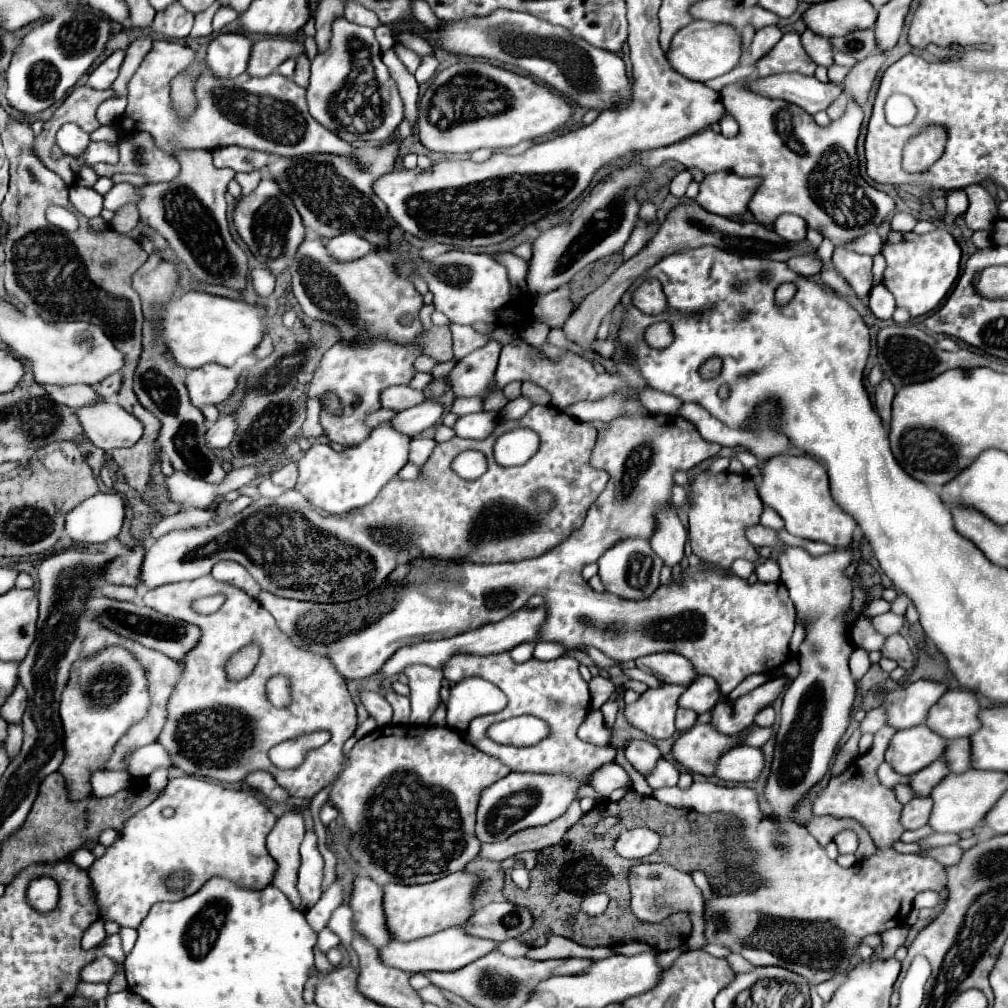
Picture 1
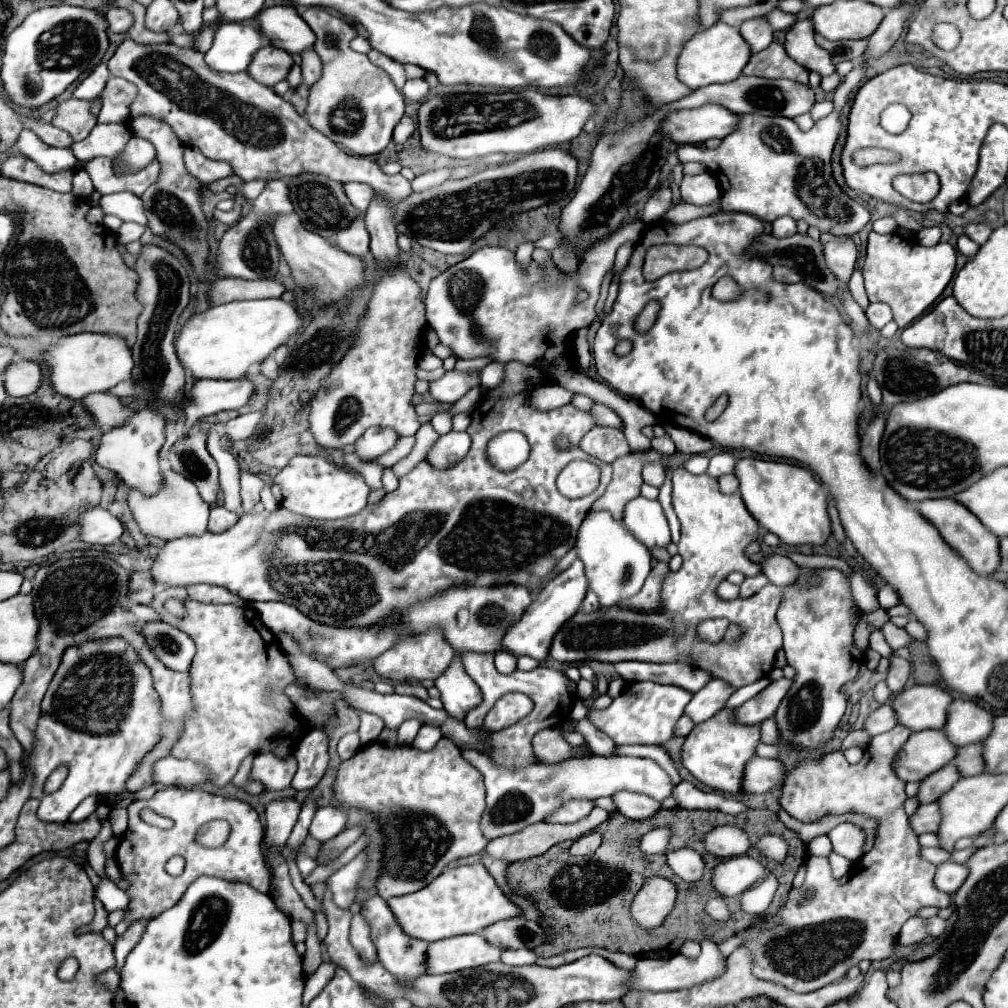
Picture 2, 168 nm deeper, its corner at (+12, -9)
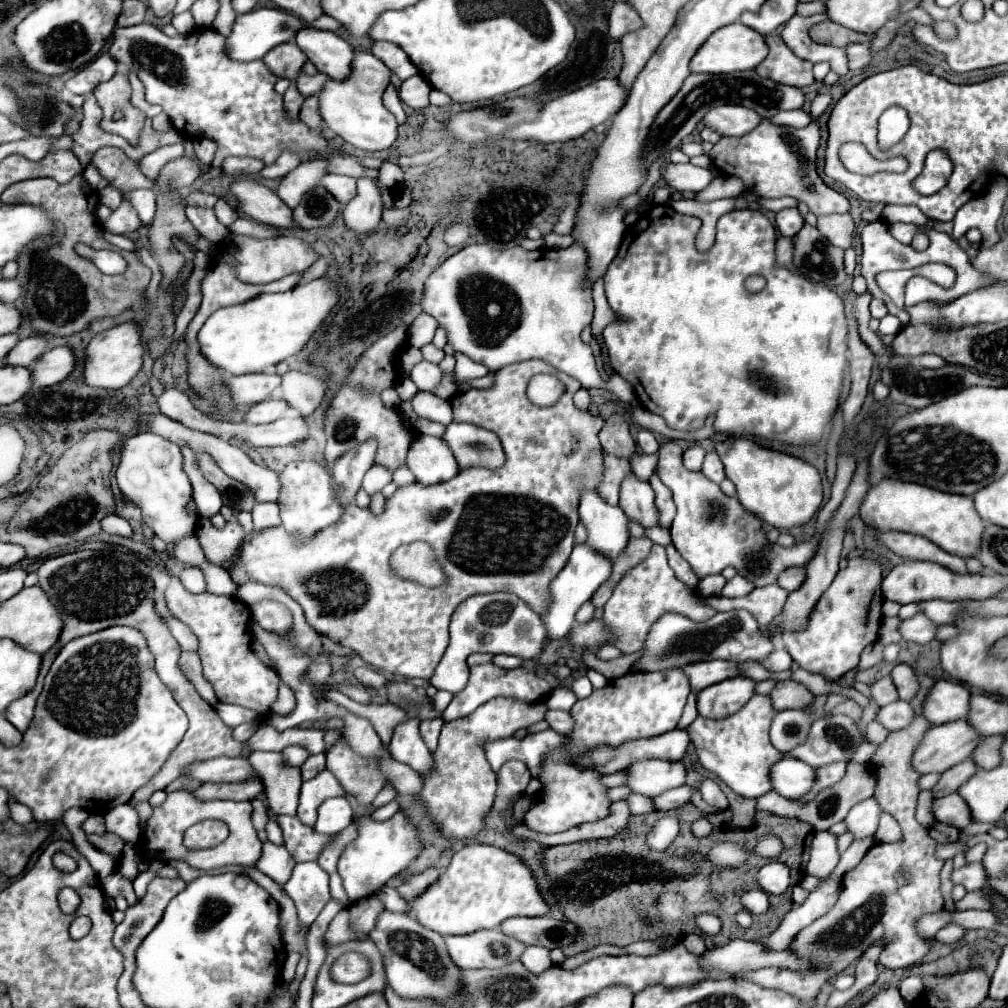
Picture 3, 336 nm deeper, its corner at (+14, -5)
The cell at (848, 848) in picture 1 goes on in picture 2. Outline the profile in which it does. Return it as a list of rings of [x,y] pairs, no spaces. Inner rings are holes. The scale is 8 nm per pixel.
[[[842,823],[838,827],[834,827],[830,833],[828,833],[830,841],[832,841],[832,851],[850,859],[850,861],[856,861],[862,857],[862,843],[864,843],[864,833],[862,829],[850,825],[850,823]]]

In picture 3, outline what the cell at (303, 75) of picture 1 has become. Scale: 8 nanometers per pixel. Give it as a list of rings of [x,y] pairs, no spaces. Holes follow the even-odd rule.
[[[308,97],[302,105],[302,111],[300,111],[300,119],[312,127],[314,131],[320,131],[322,129],[322,117],[320,117],[320,111],[318,111],[318,97]]]

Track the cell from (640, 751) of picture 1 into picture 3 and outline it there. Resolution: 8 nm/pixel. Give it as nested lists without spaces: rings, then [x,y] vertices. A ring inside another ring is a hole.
[[[548,709],[544,719],[548,721],[548,725],[558,731],[558,733],[568,733],[572,729],[572,717],[568,711],[554,711],[554,709]]]

